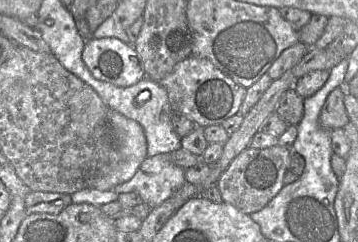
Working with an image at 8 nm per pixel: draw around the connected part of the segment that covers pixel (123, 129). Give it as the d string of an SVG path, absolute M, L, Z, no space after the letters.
M108 108L107 120L111 131L111 144L107 160L90 178L89 187L99 191L109 191L115 186L129 181L147 157L147 140L142 126L121 113Z

